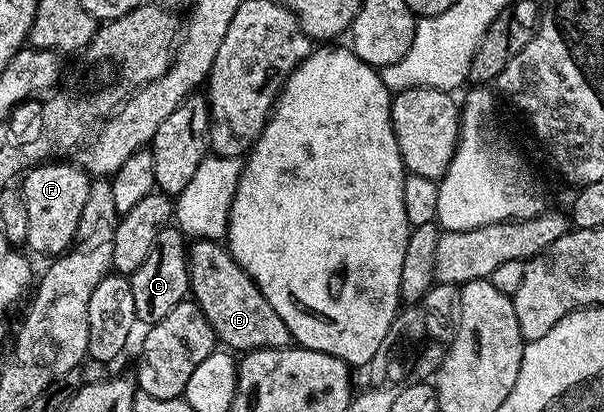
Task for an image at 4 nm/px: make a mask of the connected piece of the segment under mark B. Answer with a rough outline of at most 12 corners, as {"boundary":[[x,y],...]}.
{"boundary":[[195,240],[189,296],[227,350],[284,349],[288,323],[222,241]]}

